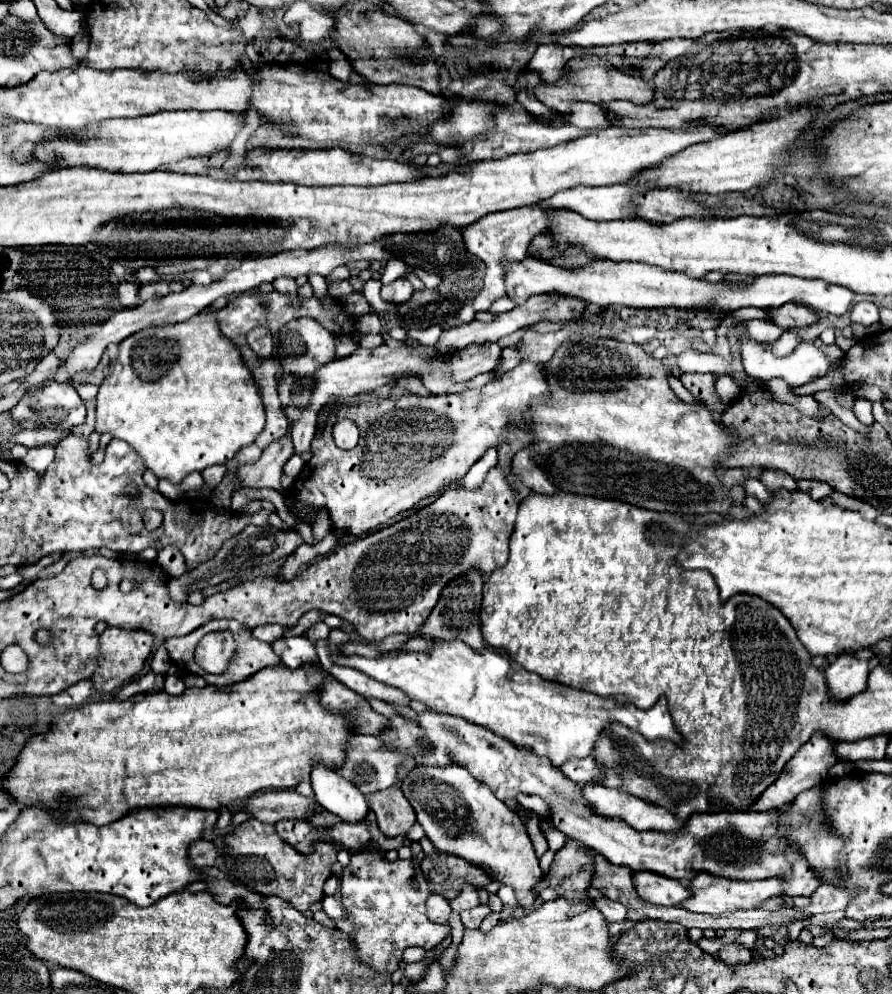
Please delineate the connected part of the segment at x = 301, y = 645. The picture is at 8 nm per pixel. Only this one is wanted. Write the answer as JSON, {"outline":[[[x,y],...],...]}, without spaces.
{"outline":[[[283,636],[275,640],[271,646],[273,646],[273,652],[281,658],[281,662],[289,668],[299,668],[301,664],[307,664],[307,662],[319,662],[315,646],[309,644],[305,636],[287,636],[287,638]]]}

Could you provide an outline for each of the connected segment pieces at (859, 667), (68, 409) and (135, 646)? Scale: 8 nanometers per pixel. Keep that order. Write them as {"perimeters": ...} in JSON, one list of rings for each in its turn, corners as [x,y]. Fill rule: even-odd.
{"perimeters":[[[[843,652],[837,656],[833,664],[825,668],[825,678],[835,700],[847,700],[857,692],[865,690],[869,674],[869,660],[857,658],[851,652]]],[[[51,382],[41,388],[29,386],[23,398],[9,410],[9,418],[17,424],[31,422],[37,428],[67,428],[75,424],[83,424],[85,420],[85,404],[79,398],[77,390],[71,382]]],[[[107,626],[103,634],[99,634],[99,668],[91,676],[93,684],[97,684],[97,690],[103,692],[113,692],[121,688],[123,684],[129,682],[129,678],[137,676],[151,654],[153,648],[153,634],[145,630],[127,630],[127,628],[117,628],[117,626]]]]}

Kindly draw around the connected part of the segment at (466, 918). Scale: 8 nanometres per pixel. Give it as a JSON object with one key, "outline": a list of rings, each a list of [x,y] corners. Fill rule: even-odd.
{"outline":[[[477,906],[477,908],[471,908],[471,910],[465,910],[461,912],[461,922],[465,928],[479,928],[481,920],[489,914],[489,906]]]}

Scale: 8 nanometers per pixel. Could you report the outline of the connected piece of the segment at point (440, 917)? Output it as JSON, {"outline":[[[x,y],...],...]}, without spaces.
{"outline":[[[431,894],[429,900],[427,900],[427,916],[429,916],[429,920],[433,920],[437,924],[447,924],[449,914],[451,914],[449,902],[443,896]]]}

